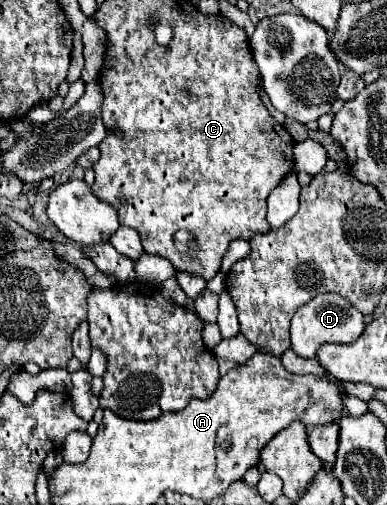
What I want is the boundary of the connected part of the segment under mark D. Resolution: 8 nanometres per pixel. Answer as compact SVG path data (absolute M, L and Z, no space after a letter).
M321 294L295 312L295 316L291 320L291 348L299 356L315 358L317 348L321 344L353 342L353 340L357 340L357 336L361 336L363 328L365 328L363 314L353 304L349 304L345 298L341 298L337 294Z

